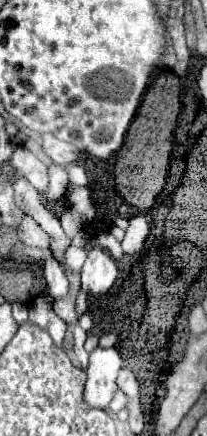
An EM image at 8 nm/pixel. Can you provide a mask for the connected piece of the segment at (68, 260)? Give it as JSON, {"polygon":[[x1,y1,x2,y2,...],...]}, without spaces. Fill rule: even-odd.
{"polygon":[[70,246,65,252,64,264,71,270,81,270,89,251,90,250,87,250,86,253,86,251,81,248]]}

